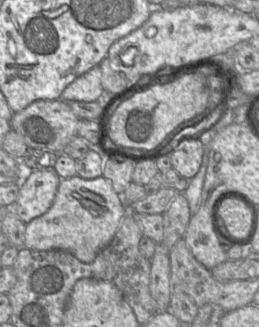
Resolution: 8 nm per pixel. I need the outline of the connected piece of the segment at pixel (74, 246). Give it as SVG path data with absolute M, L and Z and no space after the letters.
M75 175L62 179L49 210L26 224L24 247L38 251L63 250L81 262L90 263L112 241L127 214L128 206L122 196L103 176L83 179Z

